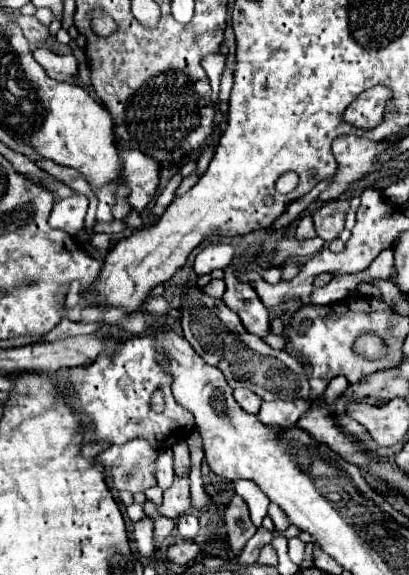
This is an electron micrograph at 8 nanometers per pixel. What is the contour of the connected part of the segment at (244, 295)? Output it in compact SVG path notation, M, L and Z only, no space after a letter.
M239 265L230 266L224 270L227 289L225 289L223 301L227 303L227 307L231 307L241 317L247 331L251 331L257 337L265 337L271 327L269 311L267 307L263 307L255 289L249 283L243 283L235 277L234 271L243 270L242 268L245 267Z

